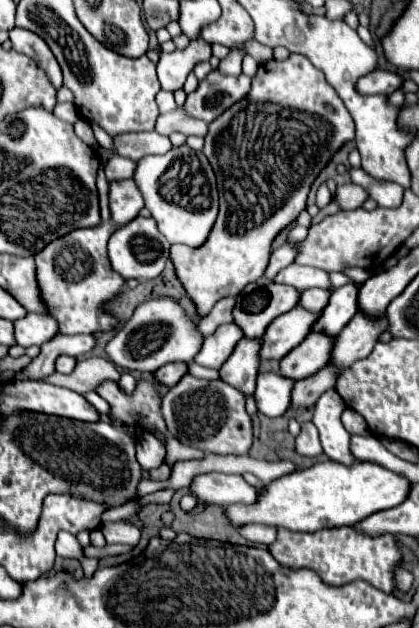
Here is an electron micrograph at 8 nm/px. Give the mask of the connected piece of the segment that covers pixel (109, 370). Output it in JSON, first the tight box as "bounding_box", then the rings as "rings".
{"bounding_box":[45,358,119,394],"rings":[[[87,358],[87,360],[79,362],[75,366],[75,370],[67,376],[53,372],[51,376],[45,378],[45,382],[69,388],[69,390],[79,392],[79,394],[97,390],[97,386],[105,380],[119,382],[119,372],[117,372],[115,364],[111,360],[105,360],[105,358]]]}

